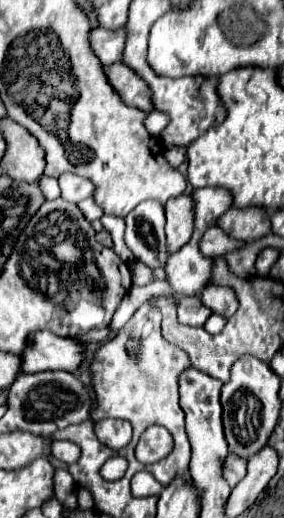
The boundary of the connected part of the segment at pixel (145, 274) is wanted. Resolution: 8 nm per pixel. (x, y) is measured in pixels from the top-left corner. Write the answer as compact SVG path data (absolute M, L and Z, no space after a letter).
M139 261L132 263L130 266L132 284L146 285L154 281L153 270L147 268L149 267Z

